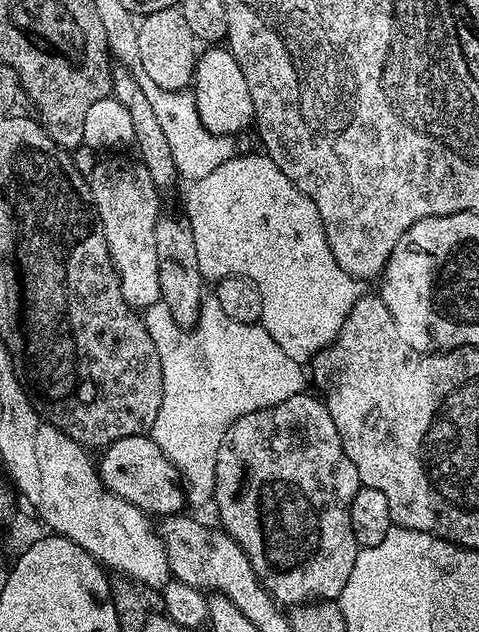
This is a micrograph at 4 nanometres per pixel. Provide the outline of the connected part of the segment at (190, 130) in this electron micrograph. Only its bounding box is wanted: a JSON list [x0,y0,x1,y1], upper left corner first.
[130,58,238,182]

